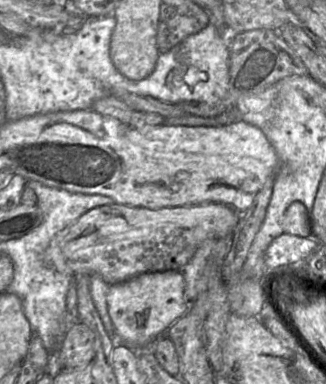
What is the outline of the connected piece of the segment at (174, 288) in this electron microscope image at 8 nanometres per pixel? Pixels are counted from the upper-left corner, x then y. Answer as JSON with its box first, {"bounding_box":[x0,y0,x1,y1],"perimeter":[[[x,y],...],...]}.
{"bounding_box":[107,270,190,347],"perimeter":[[[178,270],[144,273],[110,285],[107,305],[116,333],[131,347],[145,346],[157,336],[166,335],[170,326],[190,307],[184,290],[184,278]]]}

